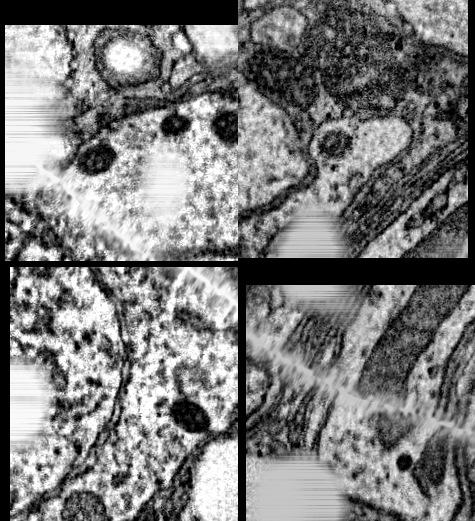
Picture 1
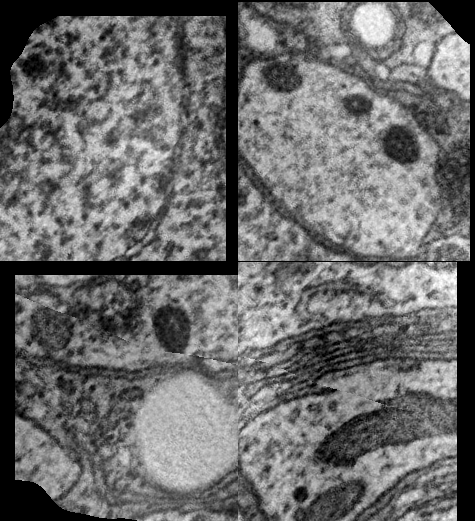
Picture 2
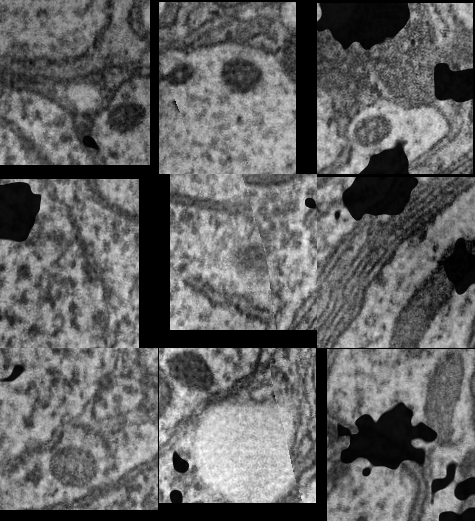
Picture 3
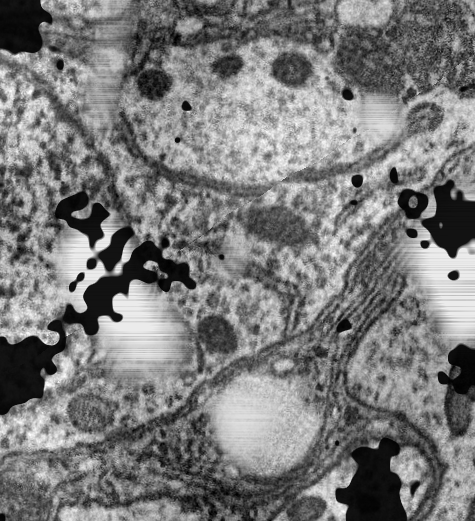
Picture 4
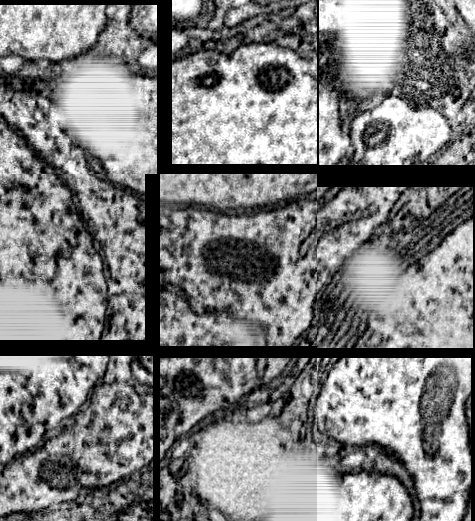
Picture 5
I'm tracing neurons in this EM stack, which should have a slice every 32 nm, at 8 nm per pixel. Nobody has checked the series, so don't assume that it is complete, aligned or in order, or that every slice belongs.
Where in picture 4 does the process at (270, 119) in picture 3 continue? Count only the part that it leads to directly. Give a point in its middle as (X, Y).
(273, 113)

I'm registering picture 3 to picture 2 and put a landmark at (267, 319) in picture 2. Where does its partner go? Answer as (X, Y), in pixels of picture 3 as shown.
(295, 267)

